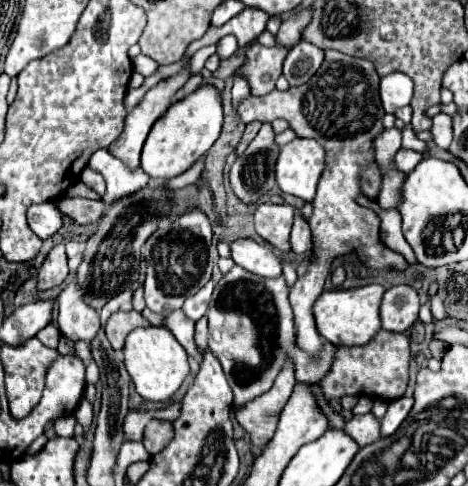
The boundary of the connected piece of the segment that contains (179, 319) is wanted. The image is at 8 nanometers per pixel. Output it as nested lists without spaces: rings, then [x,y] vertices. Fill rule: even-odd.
[[[175,310],[173,314],[167,316],[167,328],[181,342],[181,346],[187,350],[189,356],[193,356],[195,360],[201,358],[199,350],[197,350],[197,344],[193,340],[193,334],[195,334],[195,322],[193,320],[189,320],[181,310]]]

